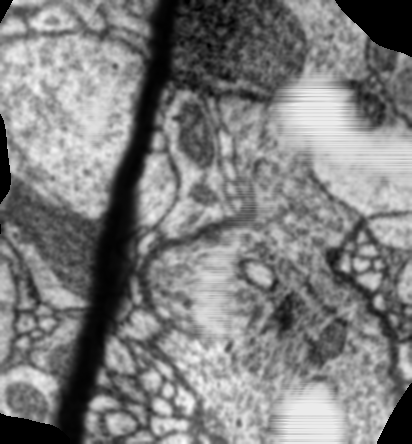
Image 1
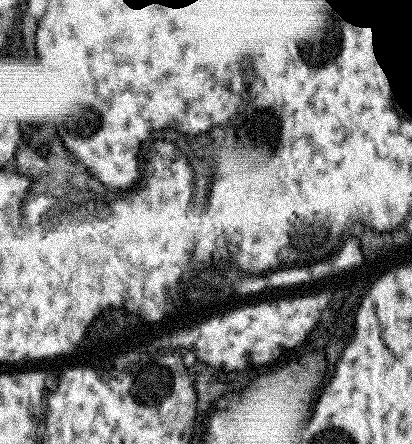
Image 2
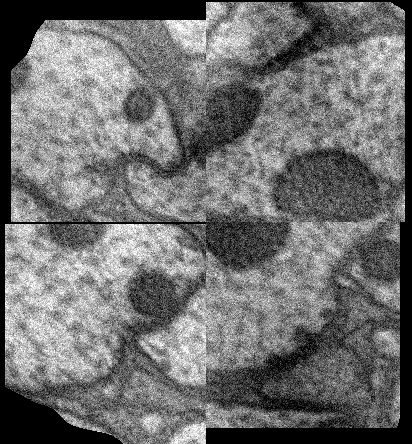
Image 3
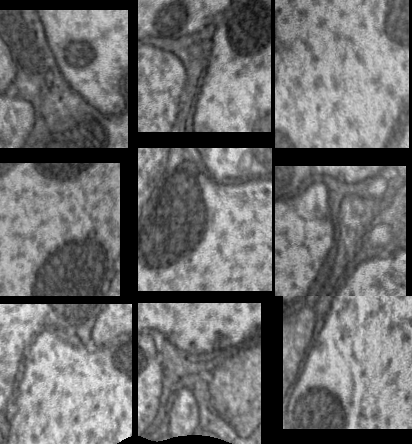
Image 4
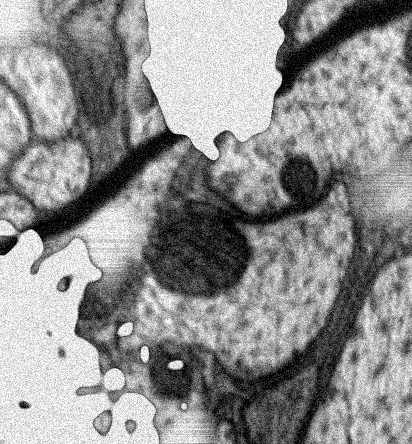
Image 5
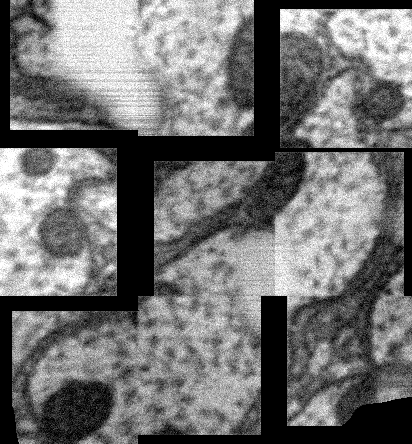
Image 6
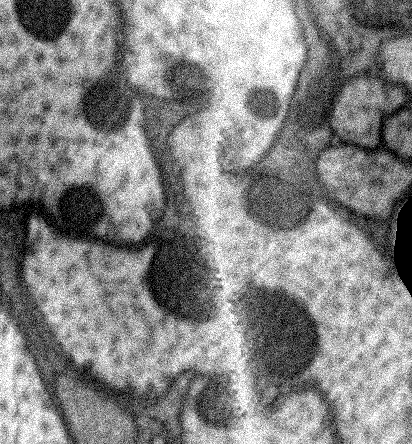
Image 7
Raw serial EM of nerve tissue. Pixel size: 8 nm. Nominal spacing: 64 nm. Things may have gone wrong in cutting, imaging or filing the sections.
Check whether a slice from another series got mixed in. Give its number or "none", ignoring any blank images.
1

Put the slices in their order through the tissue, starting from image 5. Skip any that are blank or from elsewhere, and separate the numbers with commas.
5, 6, 7, 4, 3, 2

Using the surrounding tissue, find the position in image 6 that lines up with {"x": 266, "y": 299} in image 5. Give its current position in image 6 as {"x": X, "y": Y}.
{"x": 324, "y": 204}

